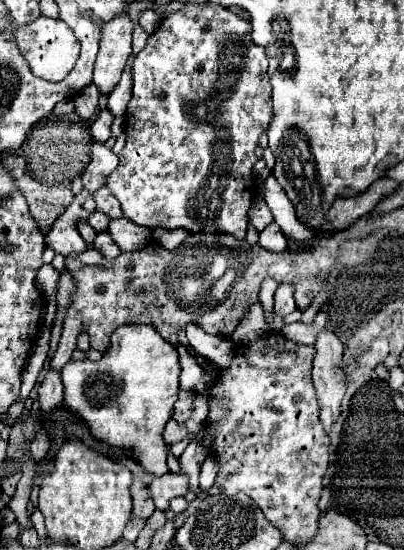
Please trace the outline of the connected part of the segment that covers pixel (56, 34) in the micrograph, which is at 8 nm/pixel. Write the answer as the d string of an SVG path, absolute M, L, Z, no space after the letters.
M39 17L37 23L31 23L21 31L17 31L17 45L23 57L29 61L31 71L37 77L43 77L49 81L65 79L65 75L75 67L75 61L79 55L79 41L73 35L73 31L61 19L51 19L51 17Z

